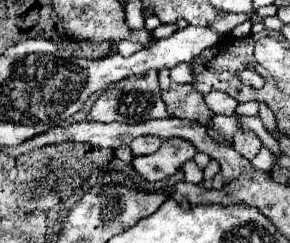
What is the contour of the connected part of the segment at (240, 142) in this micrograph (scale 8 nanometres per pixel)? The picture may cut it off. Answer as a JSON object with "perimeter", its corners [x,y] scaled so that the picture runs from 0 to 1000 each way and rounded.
{"perimeter":[[[824,539],[803,572],[803,613],[817,613],[817,630],[838,638],[845,654],[872,654],[900,613],[900,580],[866,539]]]}

